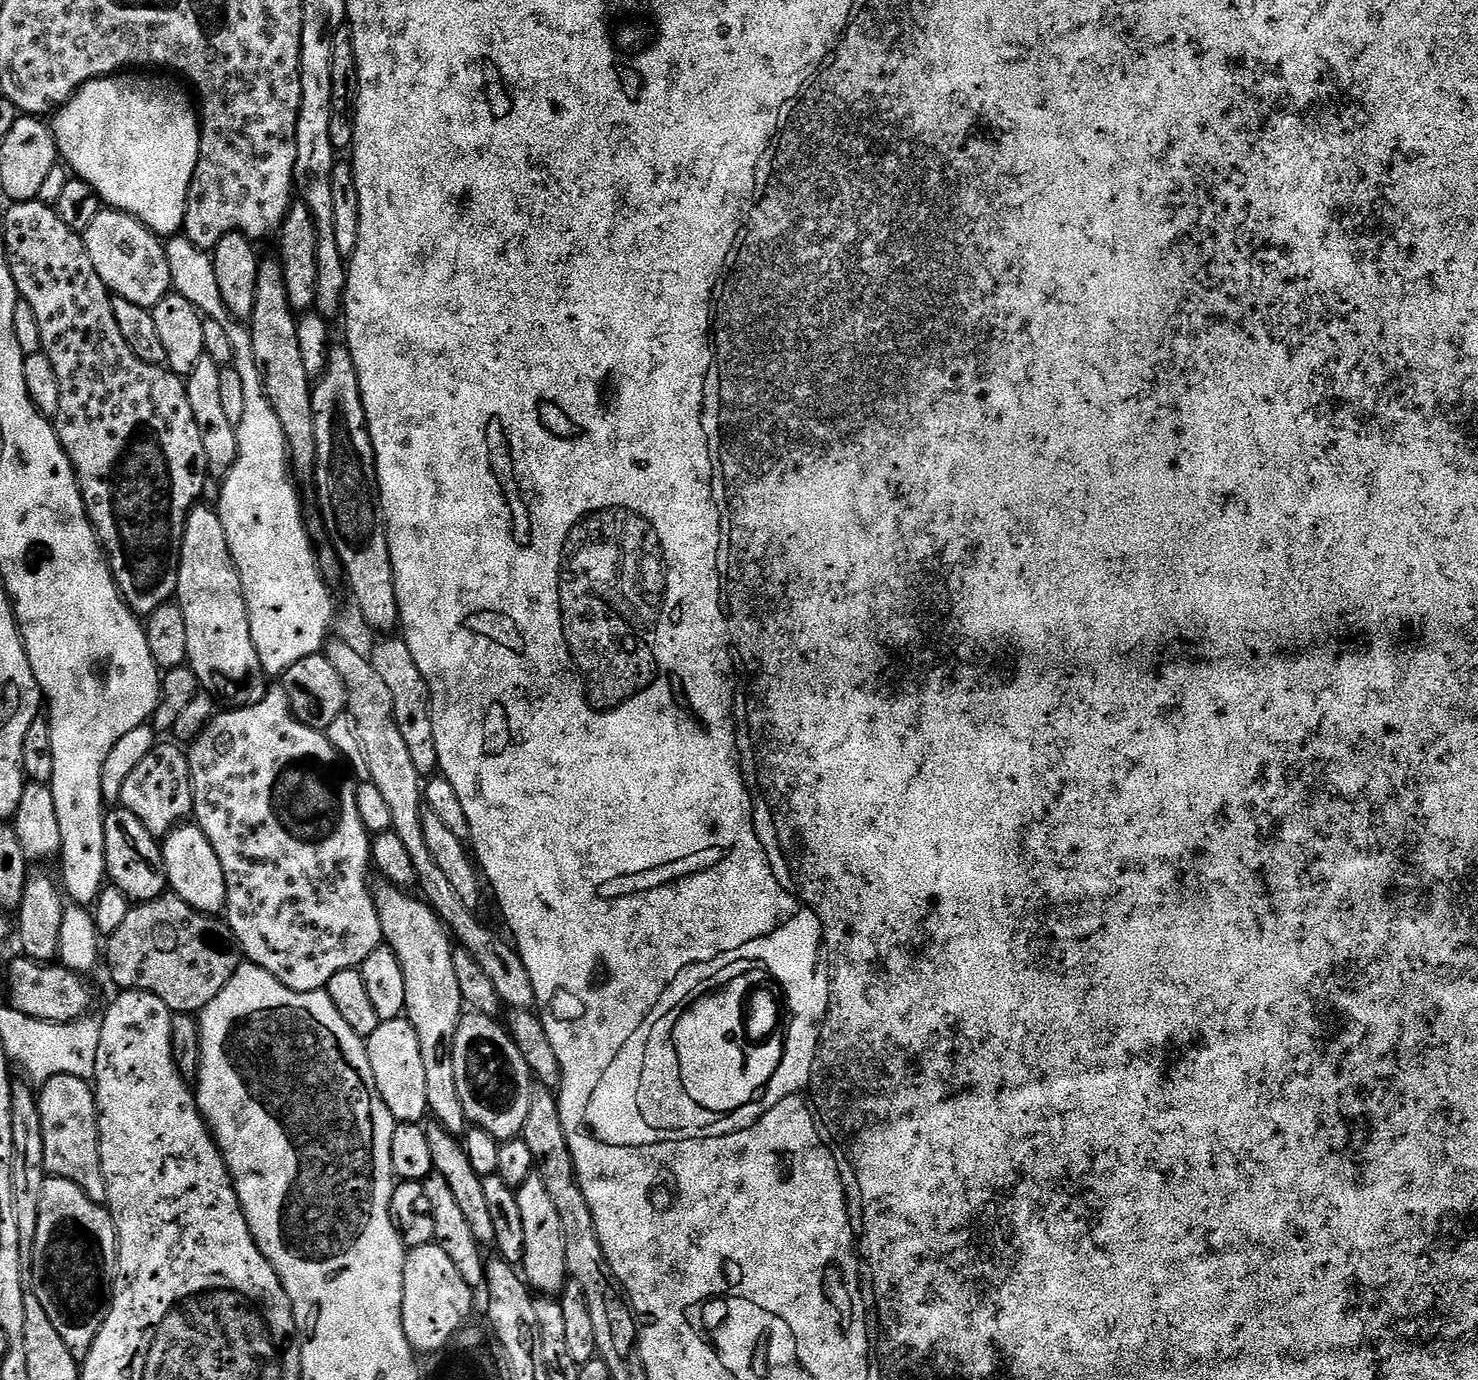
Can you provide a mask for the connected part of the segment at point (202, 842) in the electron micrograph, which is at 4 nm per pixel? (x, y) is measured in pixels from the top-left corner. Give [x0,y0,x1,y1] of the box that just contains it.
[162,822,228,914]

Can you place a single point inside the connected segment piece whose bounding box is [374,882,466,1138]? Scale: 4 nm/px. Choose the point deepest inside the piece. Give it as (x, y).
(423, 946)

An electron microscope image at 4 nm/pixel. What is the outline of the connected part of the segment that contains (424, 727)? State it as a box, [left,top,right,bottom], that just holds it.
[370,638,438,774]

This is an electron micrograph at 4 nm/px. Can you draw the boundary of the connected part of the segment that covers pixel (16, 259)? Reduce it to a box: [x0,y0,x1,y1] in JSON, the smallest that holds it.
[2,198,210,618]

